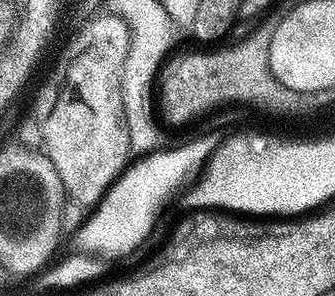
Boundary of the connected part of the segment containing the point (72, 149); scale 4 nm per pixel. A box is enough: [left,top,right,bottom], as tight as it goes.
[47,20,133,206]

